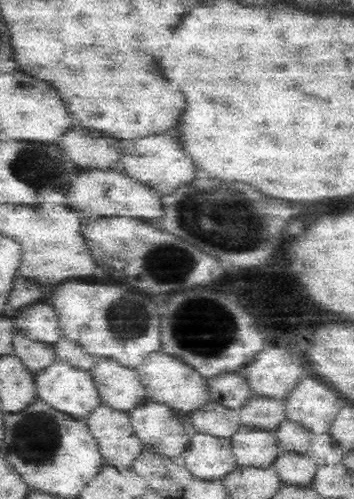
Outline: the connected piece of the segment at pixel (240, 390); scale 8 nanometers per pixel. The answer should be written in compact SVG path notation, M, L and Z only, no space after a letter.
M224 373L212 378L206 378L211 392L212 400L222 405L238 410L246 401L254 396L251 386L244 374Z

